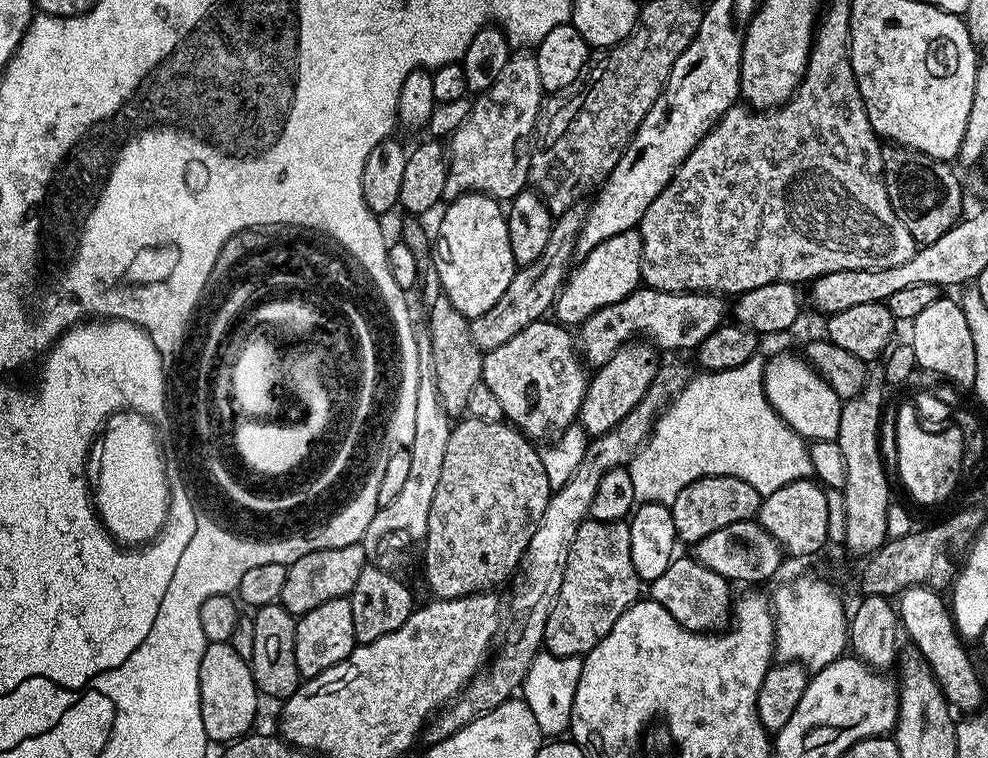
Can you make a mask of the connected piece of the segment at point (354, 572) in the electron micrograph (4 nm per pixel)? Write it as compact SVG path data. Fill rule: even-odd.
M363 543L344 549L318 549L317 552L306 554L287 567L286 582L278 603L293 618L299 618L314 610L314 606L322 606L322 602L351 597L354 582L358 582L358 574L362 574L364 567L366 557Z

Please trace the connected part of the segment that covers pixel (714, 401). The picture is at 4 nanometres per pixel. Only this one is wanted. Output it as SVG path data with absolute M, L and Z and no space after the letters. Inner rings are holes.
M752 356L742 366L734 366L734 370L701 371L700 376L689 384L687 381L671 397L667 407L657 415L646 443L627 465L640 504L670 506L690 482L707 476L738 478L754 486L762 498L774 494L774 490L782 490L790 482L812 476L804 437L772 409L766 398L766 360L762 356Z

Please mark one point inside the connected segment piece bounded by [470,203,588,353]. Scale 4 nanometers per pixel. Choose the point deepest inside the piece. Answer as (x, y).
(532, 293)

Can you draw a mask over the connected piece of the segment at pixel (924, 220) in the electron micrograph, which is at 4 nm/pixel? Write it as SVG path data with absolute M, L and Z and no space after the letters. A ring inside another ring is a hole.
M884 148L884 181L890 206L894 206L898 222L902 222L906 230L910 230L917 245L938 242L938 238L951 230L965 211L966 192L962 187L961 177L960 180L956 177L957 169L952 167L949 161L935 160L912 148Z

